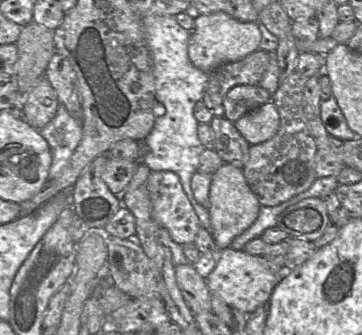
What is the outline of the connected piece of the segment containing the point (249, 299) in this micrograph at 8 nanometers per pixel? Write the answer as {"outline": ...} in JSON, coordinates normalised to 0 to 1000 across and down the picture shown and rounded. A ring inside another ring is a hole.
{"outline":[[[633,737],[602,749],[597,797],[566,839],[583,878],[608,887],[641,928],[693,937],[715,916],[740,910],[776,830],[743,800],[729,767]]]}

